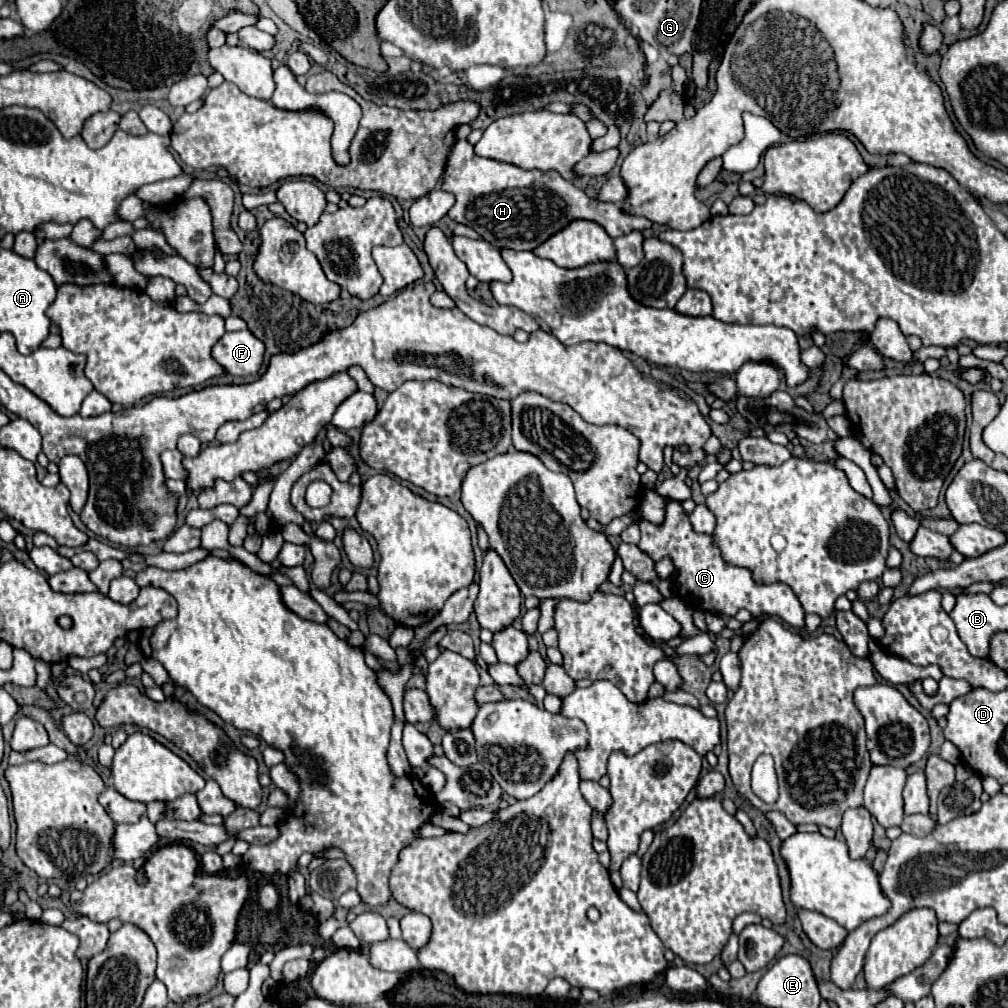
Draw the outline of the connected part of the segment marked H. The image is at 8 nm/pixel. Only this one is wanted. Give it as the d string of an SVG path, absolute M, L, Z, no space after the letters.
M457 141L449 153L443 191L453 193L457 203L449 217L479 233L495 249L533 251L551 235L565 229L571 221L587 219L601 225L609 237L621 237L631 231L645 231L653 227L647 217L627 215L615 203L603 203L587 197L571 181L563 179L557 171L521 169L495 159L477 157L469 141Z

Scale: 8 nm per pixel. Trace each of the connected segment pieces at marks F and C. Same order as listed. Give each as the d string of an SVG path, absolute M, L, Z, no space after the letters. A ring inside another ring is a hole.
M251 331L225 333L223 339L213 347L213 359L229 375L253 375L261 369L265 345Z
M679 501L667 503L667 515L661 527L649 521L641 521L639 527L641 527L641 541L637 543L637 547L643 553L647 553L653 561L659 561L663 557L673 559L677 567L675 591L693 609L711 611L721 617L733 617L739 609L747 609L753 617L761 617L761 615L779 617L787 625L797 627L797 629L805 625L805 611L797 595L791 591L791 587L783 583L757 585L751 579L751 571L723 563L719 551L715 551L715 545L711 543L711 535L695 535L695 531L691 531L689 517L683 513L683 507Z

